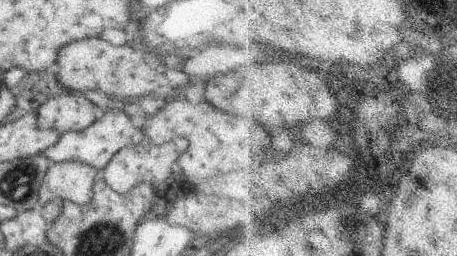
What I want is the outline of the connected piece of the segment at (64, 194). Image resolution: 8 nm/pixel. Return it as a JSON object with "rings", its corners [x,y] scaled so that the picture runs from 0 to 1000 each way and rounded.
{"rings":[[[173,629],[114,633],[85,730],[83,797],[101,805],[112,777],[129,773],[188,801],[201,777],[204,730],[219,684],[204,652]]]}

